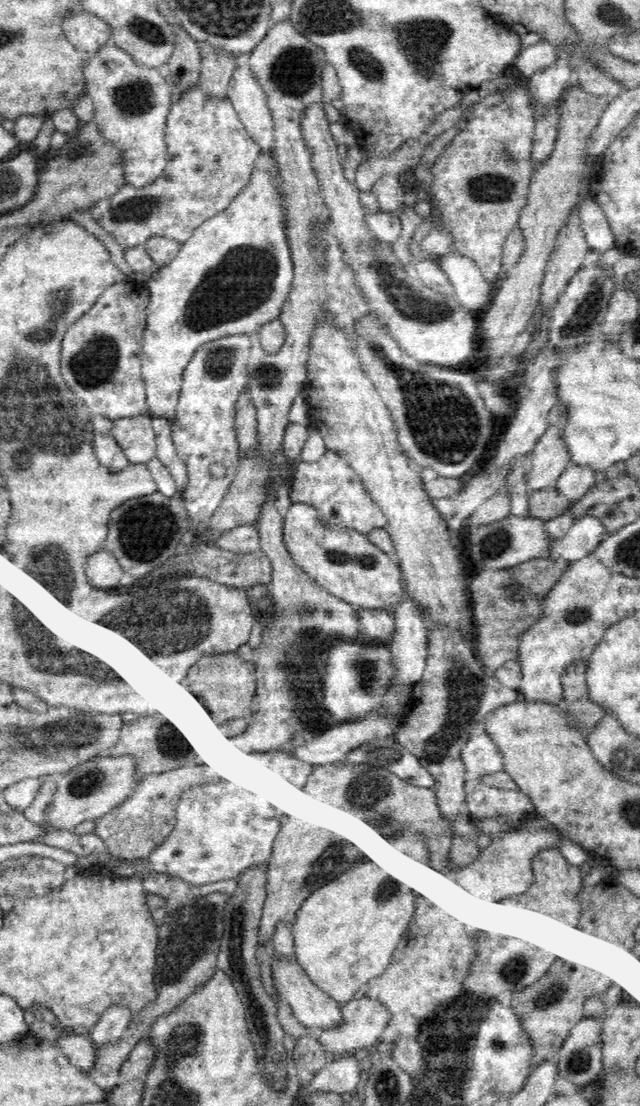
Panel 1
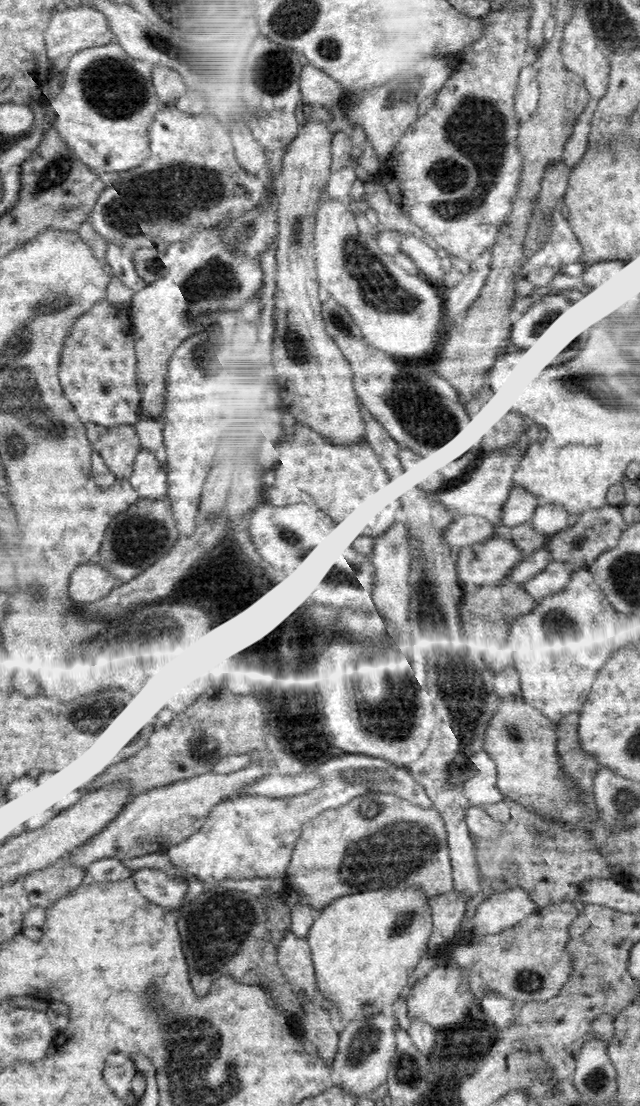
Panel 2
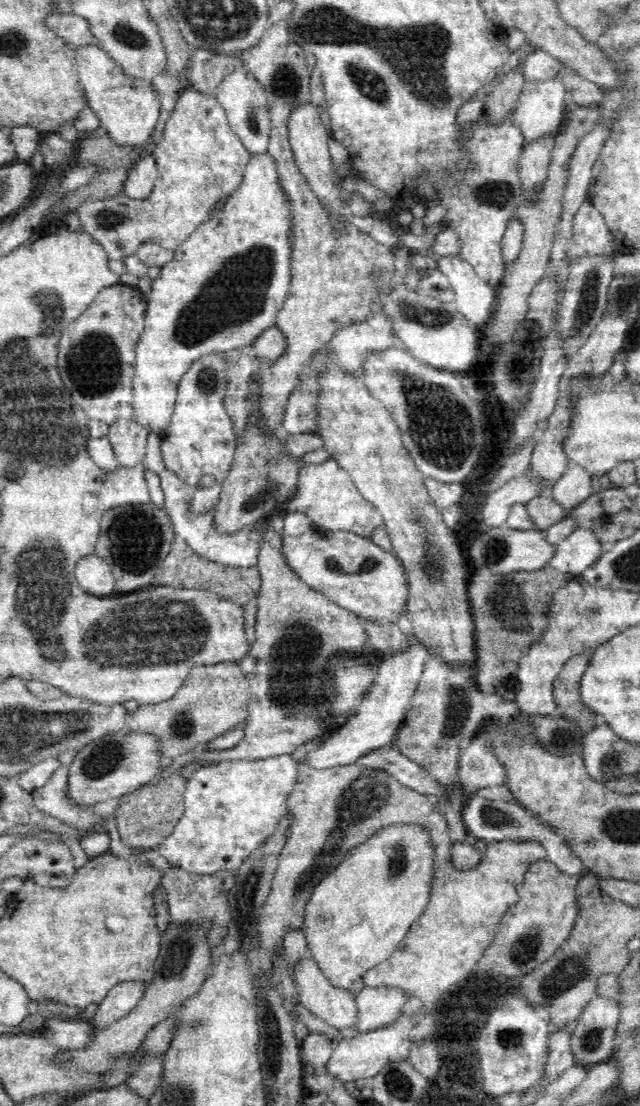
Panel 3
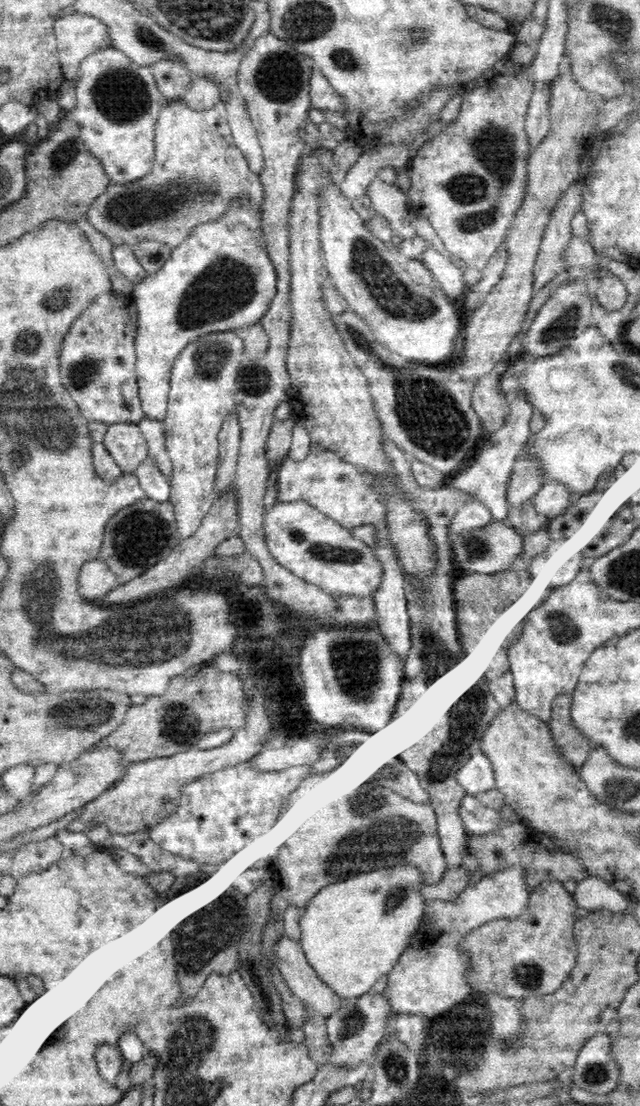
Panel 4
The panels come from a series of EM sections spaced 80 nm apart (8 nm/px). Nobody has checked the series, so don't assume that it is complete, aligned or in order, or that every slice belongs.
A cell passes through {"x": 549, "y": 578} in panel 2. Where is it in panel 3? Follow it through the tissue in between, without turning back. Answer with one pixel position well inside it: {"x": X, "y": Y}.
{"x": 575, "y": 554}

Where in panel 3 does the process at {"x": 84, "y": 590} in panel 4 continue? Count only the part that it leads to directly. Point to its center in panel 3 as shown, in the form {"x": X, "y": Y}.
{"x": 96, "y": 577}

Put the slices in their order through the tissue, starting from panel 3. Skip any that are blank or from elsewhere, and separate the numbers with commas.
3, 1, 4, 2

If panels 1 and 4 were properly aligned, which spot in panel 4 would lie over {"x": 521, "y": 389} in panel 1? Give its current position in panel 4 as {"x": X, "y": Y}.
{"x": 507, "y": 391}

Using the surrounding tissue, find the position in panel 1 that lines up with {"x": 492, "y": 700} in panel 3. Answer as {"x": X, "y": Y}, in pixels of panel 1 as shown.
{"x": 500, "y": 688}

